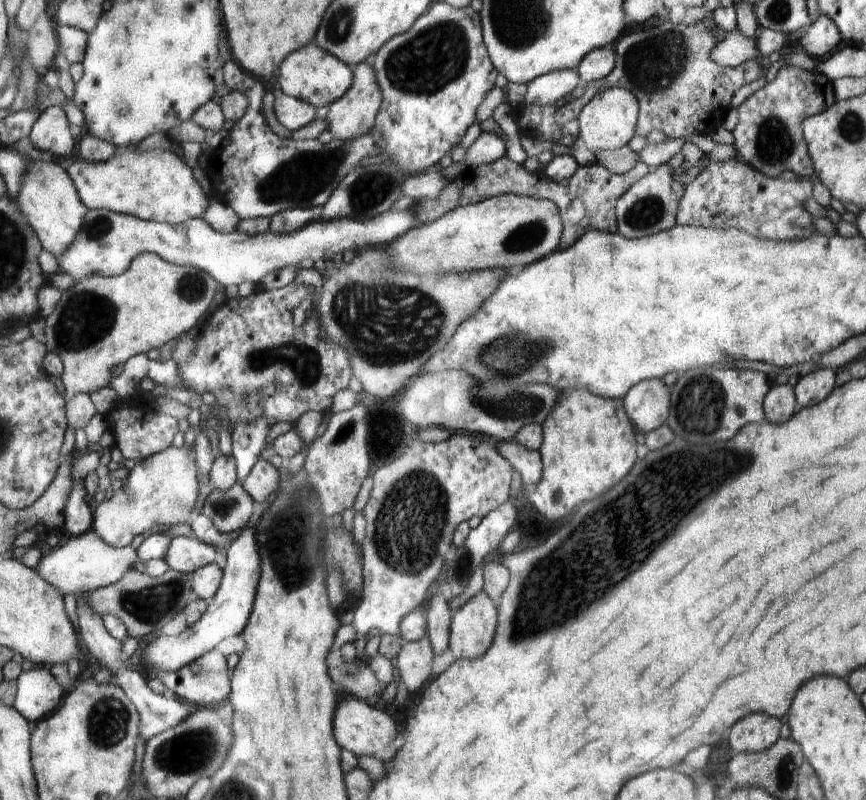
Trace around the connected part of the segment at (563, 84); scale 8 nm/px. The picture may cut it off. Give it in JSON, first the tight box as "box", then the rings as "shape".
{"box":[522,69,580,105],"shape":[[[561,69],[544,74],[528,84],[522,103],[528,105],[555,105],[574,90],[580,78],[576,69]]]}

